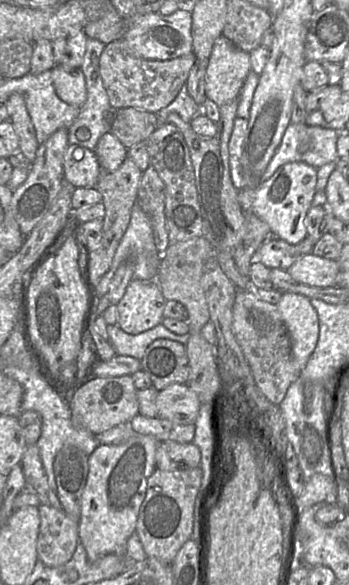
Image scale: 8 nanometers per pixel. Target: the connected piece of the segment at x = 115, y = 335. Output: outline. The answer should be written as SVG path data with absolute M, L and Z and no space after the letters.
M162 323L137 335L123 331L118 325L107 325L107 339L114 347L116 354L134 357L141 360L149 345L158 338L166 338L186 345L190 335L177 335L168 330Z

